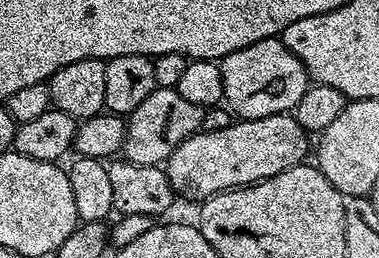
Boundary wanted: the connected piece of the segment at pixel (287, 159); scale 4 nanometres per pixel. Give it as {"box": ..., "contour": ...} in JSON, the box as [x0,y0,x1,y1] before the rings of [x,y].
{"box":[166,113,309,203],"contour":[[[288,113],[266,115],[253,121],[236,119],[218,129],[197,131],[181,141],[168,156],[166,172],[173,194],[180,196],[181,193],[200,203],[225,189],[254,185],[286,171],[291,165],[301,164],[307,149],[309,152],[309,134],[297,123],[295,116]]]}

